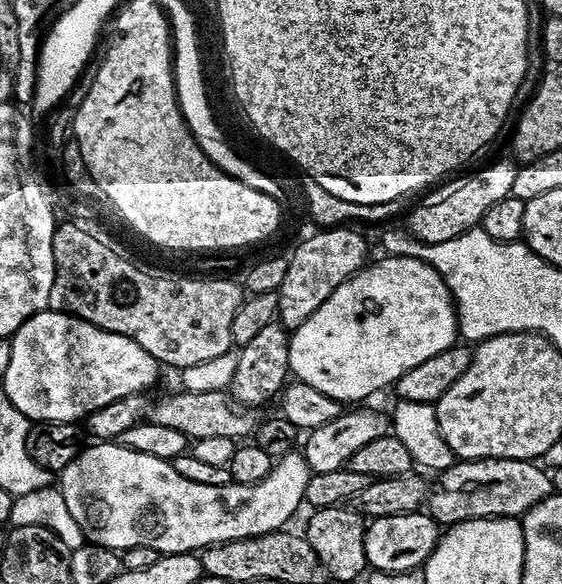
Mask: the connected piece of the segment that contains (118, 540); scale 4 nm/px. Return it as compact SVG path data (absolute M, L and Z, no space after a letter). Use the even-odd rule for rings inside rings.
M96 440L85 445L78 456L58 472L58 489L62 500L66 500L70 516L74 516L78 528L82 528L91 545L105 546L117 552L141 546L154 548L163 556L199 552L219 542L249 538L287 527L292 513L304 502L309 473L303 453L293 452L275 459L272 470L258 484L198 484L186 480L186 476L178 476L171 462L158 456L134 452L116 440Z

